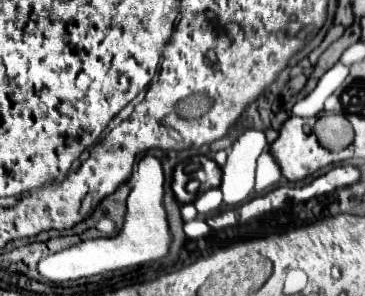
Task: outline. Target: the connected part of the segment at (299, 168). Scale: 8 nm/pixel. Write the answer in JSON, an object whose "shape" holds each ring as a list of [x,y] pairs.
{"shape":[[[290,117],[282,125],[278,139],[270,145],[282,167],[282,175],[288,181],[302,181],[318,169],[324,169],[324,163],[332,165],[332,159],[336,159],[334,151],[322,149],[318,143],[312,131],[314,123],[316,119]]]}

